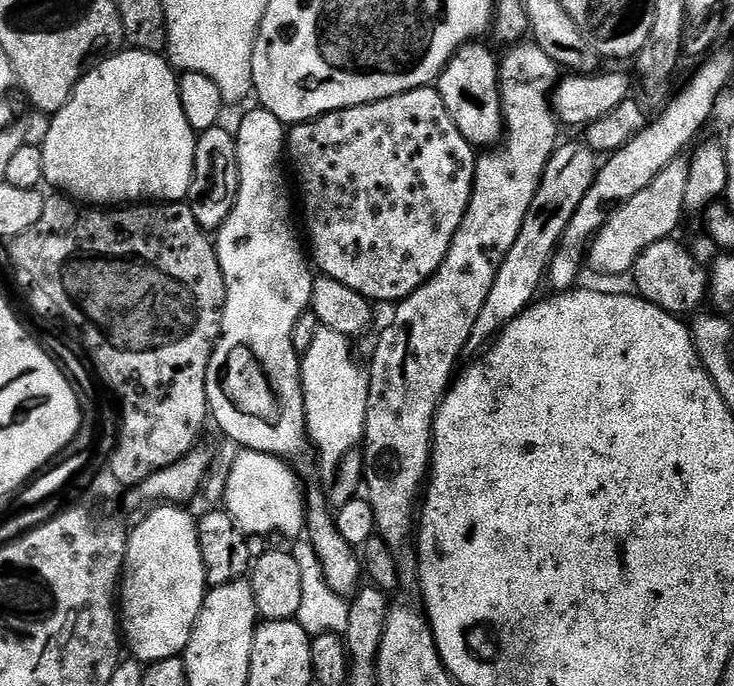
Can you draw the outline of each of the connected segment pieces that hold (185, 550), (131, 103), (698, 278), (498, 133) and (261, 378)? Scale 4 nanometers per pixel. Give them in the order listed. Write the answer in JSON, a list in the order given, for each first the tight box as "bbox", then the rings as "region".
[{"bbox":[118,502,209,665],"region":[[[171,502],[161,503],[140,525],[131,529],[128,537],[128,553],[124,559],[123,583],[118,588],[118,612],[122,617],[122,632],[135,659],[145,665],[180,656],[190,642],[190,634],[196,625],[202,602],[209,591],[206,570],[202,562],[202,550],[198,542],[198,520],[184,506]]]},{"bbox":[42,50,198,206],"region":[[[121,50],[114,56],[101,59],[97,68],[89,67],[80,81],[72,89],[72,97],[62,106],[62,110],[51,117],[52,125],[42,141],[42,166],[44,167],[44,184],[52,187],[85,206],[128,206],[133,202],[184,202],[187,201],[192,171],[194,170],[194,154],[198,133],[186,122],[186,114],[182,114],[182,98],[178,98],[177,69],[161,53],[142,52],[139,50]]]},{"bbox":[630,238,708,318],"region":[[[676,238],[654,242],[654,246],[646,246],[638,262],[634,262],[630,280],[636,283],[635,291],[641,298],[666,310],[670,315],[681,318],[687,317],[687,312],[695,313],[695,308],[708,296],[707,270],[676,241]]]},{"bbox":[434,42,504,150],"region":[[[469,42],[461,46],[455,56],[450,58],[450,62],[442,71],[440,79],[436,81],[434,87],[440,93],[442,102],[446,102],[446,114],[454,118],[454,126],[462,130],[462,138],[470,142],[477,150],[488,150],[501,143],[504,135],[504,107],[500,97],[500,66],[497,53],[492,53],[484,42]]]},{"bbox":[206,107,314,462],"region":[[[255,107],[254,110],[250,111],[240,122],[238,130],[235,131],[236,137],[236,153],[238,154],[238,174],[240,175],[240,185],[238,186],[238,194],[236,195],[236,205],[230,210],[230,214],[226,218],[224,225],[215,233],[214,236],[214,247],[216,249],[216,257],[218,258],[218,266],[222,270],[222,278],[224,279],[224,289],[226,290],[226,298],[224,299],[224,317],[222,318],[222,326],[220,327],[220,340],[216,343],[216,349],[214,354],[210,358],[210,366],[208,367],[208,373],[206,374],[206,394],[208,395],[208,410],[211,419],[216,420],[216,424],[233,440],[234,443],[240,444],[236,446],[254,446],[255,451],[265,452],[271,456],[278,456],[281,460],[285,462],[297,462],[304,455],[307,454],[308,448],[310,449],[310,441],[308,439],[308,423],[306,422],[306,410],[304,409],[304,391],[300,385],[300,362],[301,357],[294,350],[294,342],[292,341],[292,335],[294,334],[294,322],[298,322],[298,318],[303,312],[309,311],[310,305],[312,303],[312,282],[314,279],[314,268],[310,263],[309,257],[306,255],[305,245],[302,243],[300,245],[300,240],[296,237],[296,228],[292,225],[292,204],[294,208],[294,200],[288,197],[288,184],[284,181],[284,168],[286,172],[286,126],[281,123],[281,121],[266,111],[264,108]]]}]

